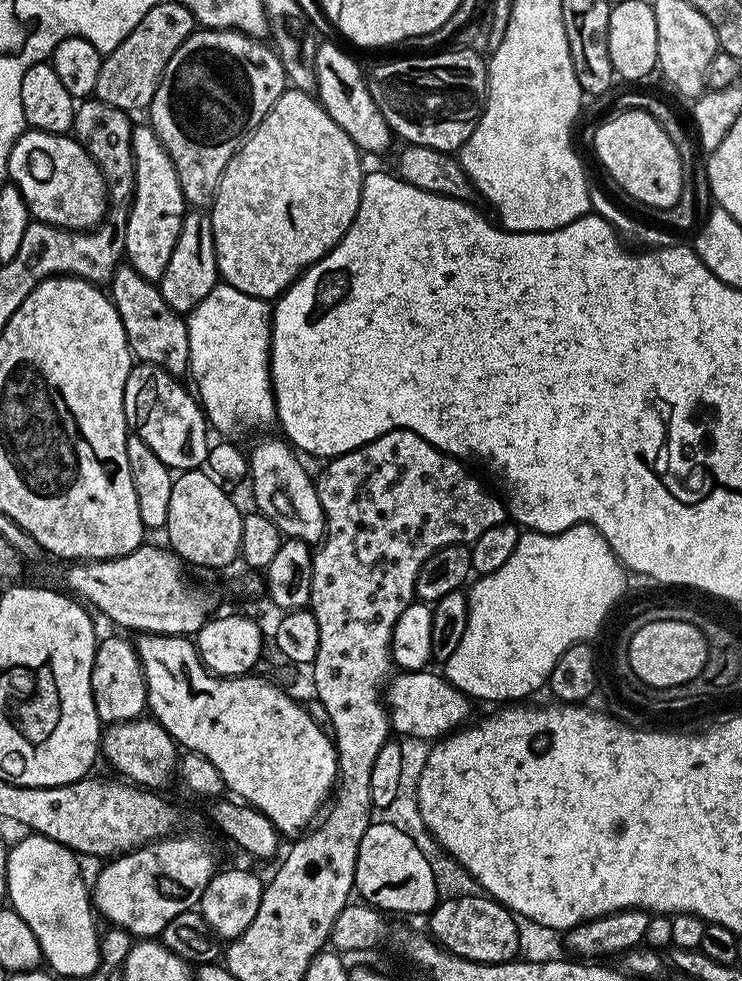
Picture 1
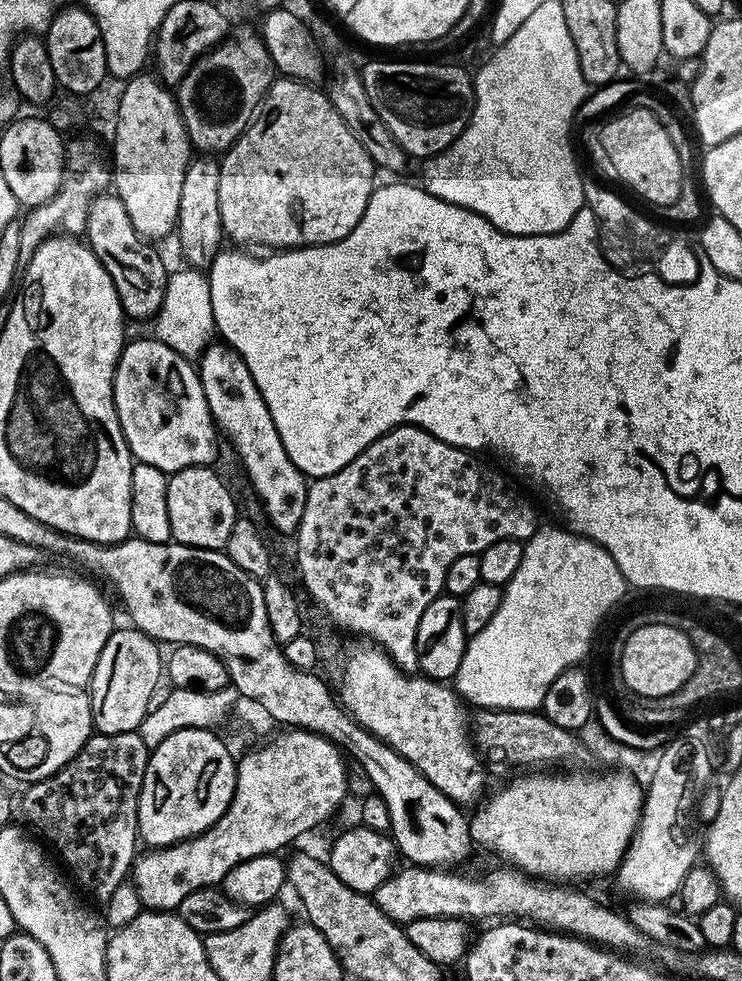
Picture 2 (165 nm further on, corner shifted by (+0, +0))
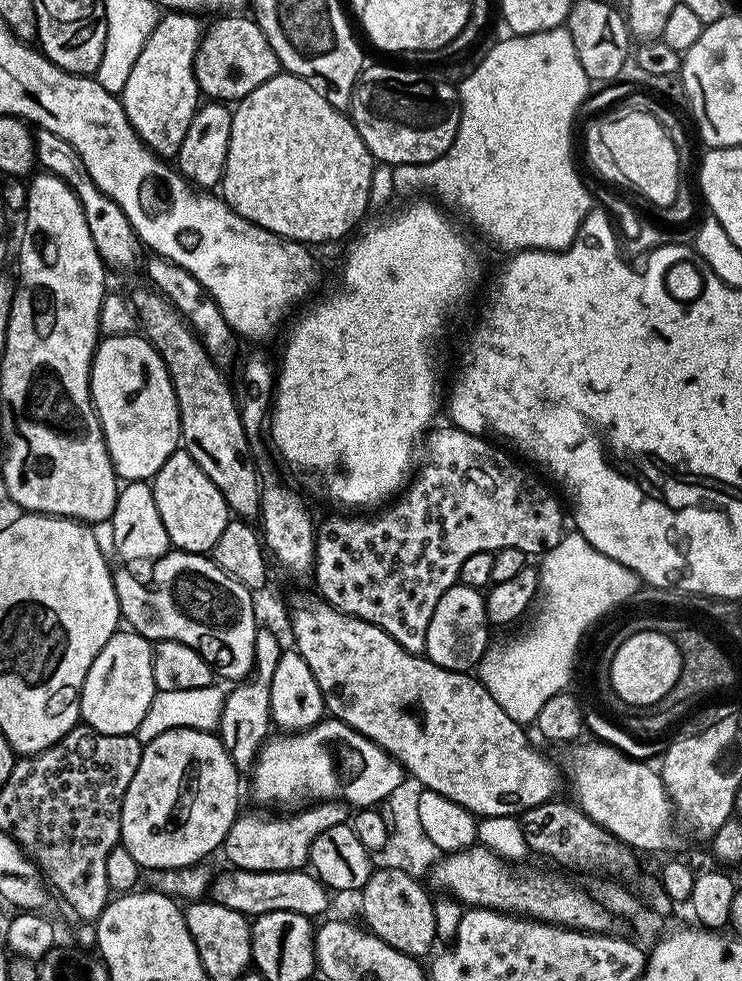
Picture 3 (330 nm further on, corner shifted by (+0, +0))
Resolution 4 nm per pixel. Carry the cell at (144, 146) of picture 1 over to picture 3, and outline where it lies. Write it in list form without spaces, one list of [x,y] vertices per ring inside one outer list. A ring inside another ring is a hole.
[[[169,11],[161,15],[138,54],[138,62],[134,62],[134,70],[130,70],[130,78],[126,78],[126,86],[118,93],[130,126],[134,126],[145,146],[161,158],[175,157],[180,151],[182,138],[186,138],[192,115],[202,100],[194,74],[196,48],[205,30],[200,20],[199,15],[190,12]]]

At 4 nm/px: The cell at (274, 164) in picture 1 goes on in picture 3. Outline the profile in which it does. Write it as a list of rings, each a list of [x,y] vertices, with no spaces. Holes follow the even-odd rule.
[[[281,71],[274,78],[262,82],[262,86],[258,86],[258,90],[250,90],[250,94],[246,94],[232,108],[230,146],[226,154],[222,198],[235,212],[242,214],[242,218],[246,218],[279,236],[298,240],[309,246],[317,246],[316,244],[324,244],[327,240],[342,239],[363,218],[364,211],[368,208],[368,199],[372,196],[372,167],[374,167],[374,161],[370,150],[366,146],[366,142],[362,142],[351,119],[341,109],[330,106],[330,102],[326,102],[326,98],[322,98],[322,94],[318,94],[318,90],[314,90],[314,86],[309,80],[303,80]]]

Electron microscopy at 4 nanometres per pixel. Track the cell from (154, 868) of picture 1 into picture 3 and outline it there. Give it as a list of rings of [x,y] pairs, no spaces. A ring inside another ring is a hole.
[[[325,718],[305,732],[276,735],[265,740],[260,753],[256,755],[255,764],[250,769],[252,796],[260,804],[296,804],[300,799],[308,800],[304,802],[334,800],[356,810],[376,808],[387,801],[388,796],[406,777],[400,763],[389,752],[384,752],[373,740],[358,734],[358,730],[346,726],[335,718]],[[295,764],[296,772],[284,772]]]

